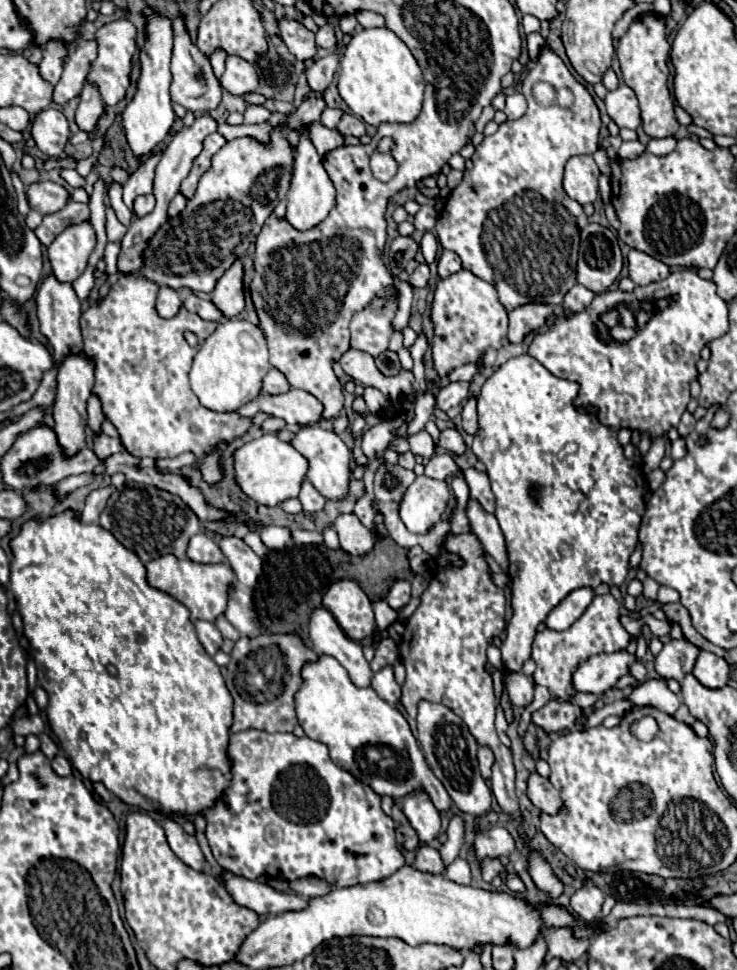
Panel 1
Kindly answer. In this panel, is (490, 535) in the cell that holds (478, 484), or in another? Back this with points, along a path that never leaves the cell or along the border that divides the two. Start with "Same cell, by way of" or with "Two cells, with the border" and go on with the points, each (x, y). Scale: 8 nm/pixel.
Two cells, with the border (470, 497), (474, 498), (475, 500), (478, 500), (488, 513), (494, 515)

